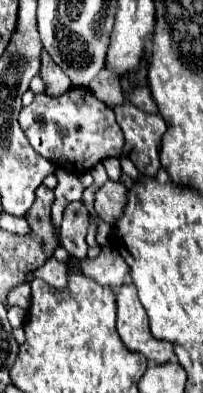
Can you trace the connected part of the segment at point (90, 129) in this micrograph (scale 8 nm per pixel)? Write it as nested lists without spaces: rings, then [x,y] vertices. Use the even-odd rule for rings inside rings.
[[[72,89],[56,99],[38,93],[34,101],[20,111],[20,127],[36,153],[46,157],[68,173],[82,175],[106,157],[120,157],[124,135],[116,123],[114,111],[98,101],[90,89]]]

